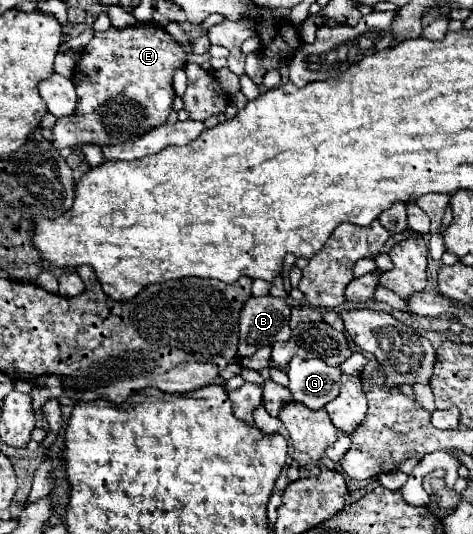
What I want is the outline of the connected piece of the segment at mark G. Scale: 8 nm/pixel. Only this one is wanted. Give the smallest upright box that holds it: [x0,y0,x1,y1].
[287,356,341,410]

